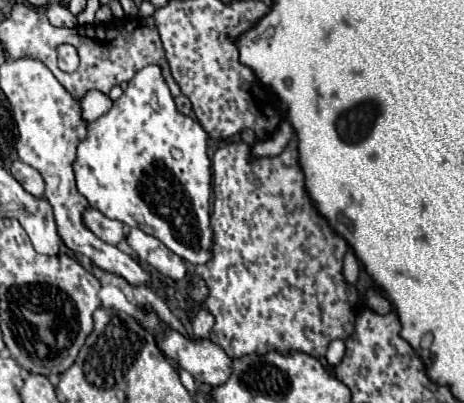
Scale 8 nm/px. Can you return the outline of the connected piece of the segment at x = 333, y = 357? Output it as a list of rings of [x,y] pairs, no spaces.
[[[335,339],[331,341],[329,345],[329,351],[327,351],[327,361],[331,365],[337,365],[341,359],[343,359],[343,353],[345,353],[345,343],[341,339]]]

